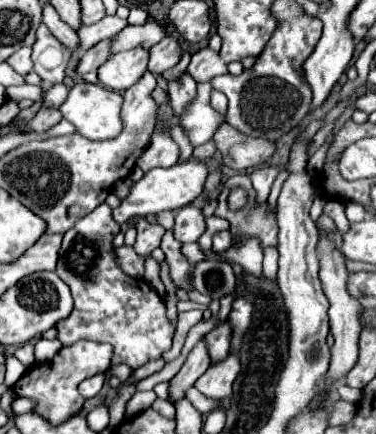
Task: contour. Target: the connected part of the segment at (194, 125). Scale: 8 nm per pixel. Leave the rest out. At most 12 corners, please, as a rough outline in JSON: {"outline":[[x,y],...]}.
{"outline":[[211,83],[177,121],[193,147],[211,141],[225,115],[209,103]]}

